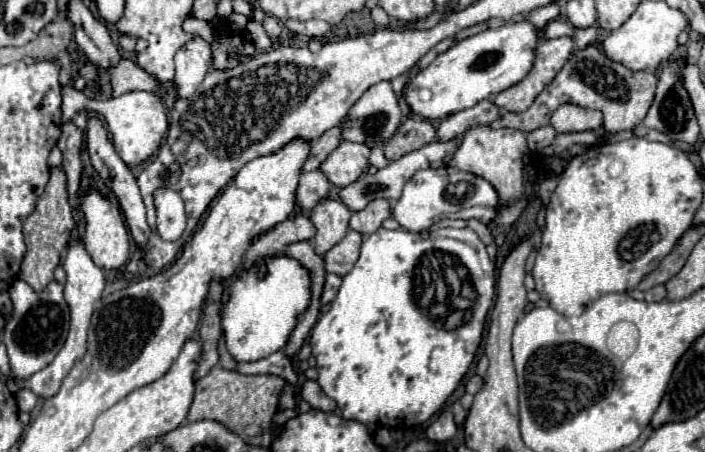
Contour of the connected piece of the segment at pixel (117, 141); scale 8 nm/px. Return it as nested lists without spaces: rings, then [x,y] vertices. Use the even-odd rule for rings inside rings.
[[[126,92],[112,100],[92,100],[88,110],[96,110],[106,118],[108,130],[112,132],[112,142],[120,158],[130,166],[138,166],[148,160],[160,148],[160,142],[168,130],[168,118],[162,98],[152,92]]]

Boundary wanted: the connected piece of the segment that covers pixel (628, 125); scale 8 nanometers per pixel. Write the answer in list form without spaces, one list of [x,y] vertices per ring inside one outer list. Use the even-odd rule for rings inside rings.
[[[588,46],[584,50],[576,50],[566,66],[556,74],[556,78],[550,82],[550,86],[546,86],[538,98],[534,100],[534,104],[518,114],[512,112],[504,112],[504,116],[500,116],[500,120],[492,122],[492,128],[516,128],[516,130],[524,130],[524,132],[532,132],[540,126],[548,126],[548,118],[552,116],[552,112],[560,106],[560,104],[578,104],[582,108],[594,108],[600,110],[604,114],[604,132],[606,134],[618,134],[622,130],[632,130],[638,124],[642,124],[654,92],[656,92],[656,74],[654,72],[632,72],[626,66],[612,62],[610,58],[606,58],[598,46]]]

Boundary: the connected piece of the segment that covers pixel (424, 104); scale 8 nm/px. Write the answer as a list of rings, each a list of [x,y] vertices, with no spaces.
[[[516,20],[502,26],[490,26],[466,40],[450,46],[444,54],[422,72],[418,72],[404,88],[404,98],[414,114],[436,120],[454,112],[466,110],[480,100],[500,94],[502,90],[518,84],[532,68],[534,52],[538,46],[538,28],[528,20]]]

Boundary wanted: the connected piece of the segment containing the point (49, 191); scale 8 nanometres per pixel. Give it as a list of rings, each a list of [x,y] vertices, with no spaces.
[[[52,168],[50,182],[48,182],[44,194],[36,202],[34,216],[30,214],[28,220],[24,222],[24,238],[26,238],[28,250],[26,250],[26,256],[22,262],[20,278],[26,280],[36,292],[44,290],[54,280],[54,268],[60,262],[60,252],[66,248],[72,230],[74,230],[74,218],[72,218],[72,208],[68,204],[66,174],[62,172],[62,168]]]

